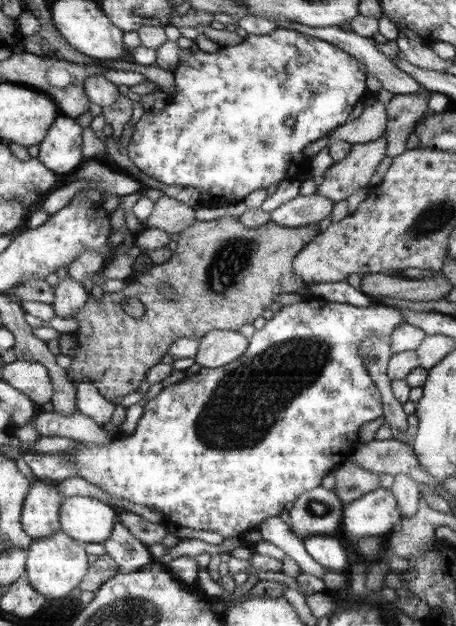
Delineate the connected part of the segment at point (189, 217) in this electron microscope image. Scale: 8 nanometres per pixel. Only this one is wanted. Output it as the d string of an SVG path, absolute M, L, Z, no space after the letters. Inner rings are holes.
M164 195L154 204L154 212L142 221L146 228L160 229L170 234L180 233L197 220L195 208L173 197Z

